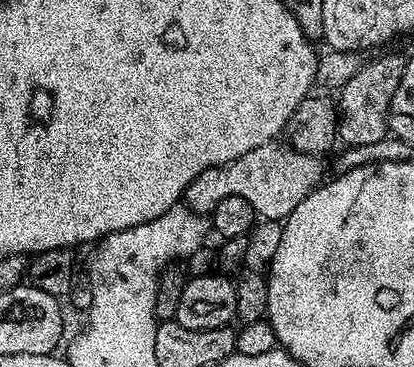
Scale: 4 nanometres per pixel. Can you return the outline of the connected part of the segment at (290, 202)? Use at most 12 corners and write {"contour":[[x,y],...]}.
{"contour":[[265,143],[204,169],[184,203],[206,217],[224,197],[284,221],[322,186],[319,156]]}

